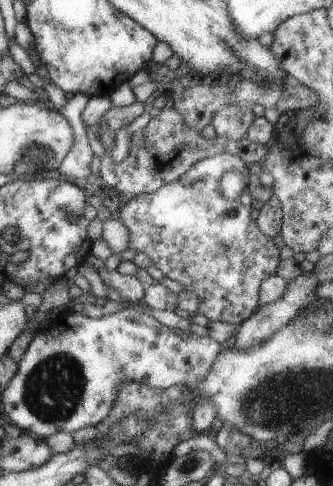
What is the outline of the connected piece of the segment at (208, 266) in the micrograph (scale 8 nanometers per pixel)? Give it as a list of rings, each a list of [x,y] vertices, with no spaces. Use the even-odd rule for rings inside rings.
[[[219,153],[192,164],[181,176],[161,185],[152,193],[132,195],[121,210],[115,212],[117,220],[128,230],[128,248],[146,254],[167,278],[177,280],[184,290],[198,296],[196,313],[229,324],[243,322],[251,316],[259,302],[258,290],[268,276],[277,274],[279,249],[272,238],[265,236],[251,220],[251,199],[247,190],[247,164],[238,156]]]

